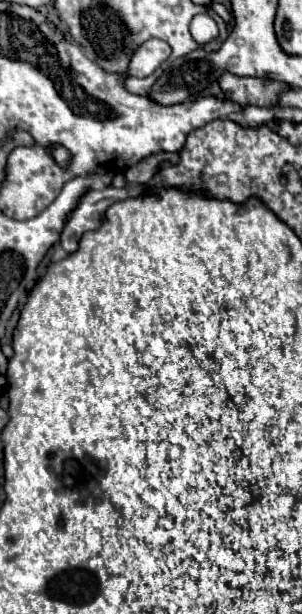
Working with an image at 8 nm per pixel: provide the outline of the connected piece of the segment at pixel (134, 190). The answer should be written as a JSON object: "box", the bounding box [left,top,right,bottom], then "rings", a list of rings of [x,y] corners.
{"box":[62,185,144,253],"rings":[[[134,185],[128,189],[114,189],[114,187],[104,187],[100,189],[88,189],[74,211],[70,211],[66,225],[62,229],[62,247],[72,253],[78,247],[78,241],[82,237],[82,233],[90,231],[90,229],[98,229],[104,211],[108,209],[108,205],[124,199],[124,197],[136,197],[144,191],[144,185]]]}

